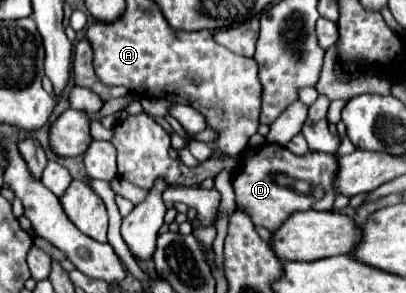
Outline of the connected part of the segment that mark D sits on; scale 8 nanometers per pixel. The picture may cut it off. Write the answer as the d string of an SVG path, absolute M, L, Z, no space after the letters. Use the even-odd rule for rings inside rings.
M264 144L244 162L242 170L232 178L236 204L248 210L254 226L262 226L274 232L294 212L332 210L336 198L336 192L332 188L336 168L338 162L332 154L308 152L306 156L294 156L288 148L280 144ZM284 176L292 180L284 180Z

